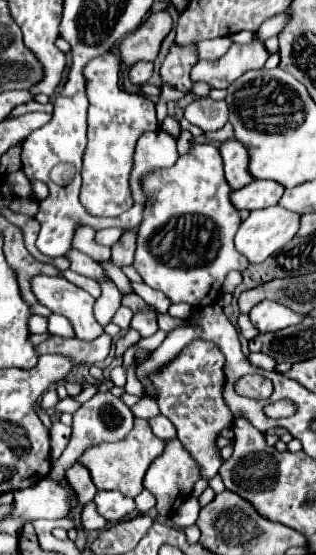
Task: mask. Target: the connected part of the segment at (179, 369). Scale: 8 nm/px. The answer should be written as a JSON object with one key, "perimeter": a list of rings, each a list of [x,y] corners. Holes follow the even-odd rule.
{"perimeter":[[[196,340],[190,346],[186,346],[176,360],[172,360],[168,366],[164,366],[160,372],[150,377],[154,386],[158,388],[156,400],[158,400],[160,412],[174,424],[178,440],[200,466],[200,478],[206,478],[206,480],[216,476],[218,468],[222,466],[216,438],[224,428],[232,425],[234,419],[222,400],[222,386],[224,386],[222,366],[224,366],[224,356],[216,348],[216,344]],[[218,386],[220,386],[220,394],[218,394]]]}

